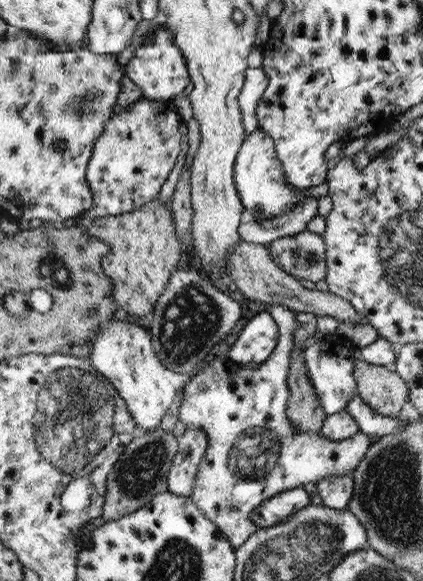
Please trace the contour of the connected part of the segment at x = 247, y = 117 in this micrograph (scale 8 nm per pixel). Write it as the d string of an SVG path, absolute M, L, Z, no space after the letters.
M248 68L246 81L239 95L240 107L242 108L245 127L248 135L259 129L257 118L258 105L269 85L269 79L262 68Z

